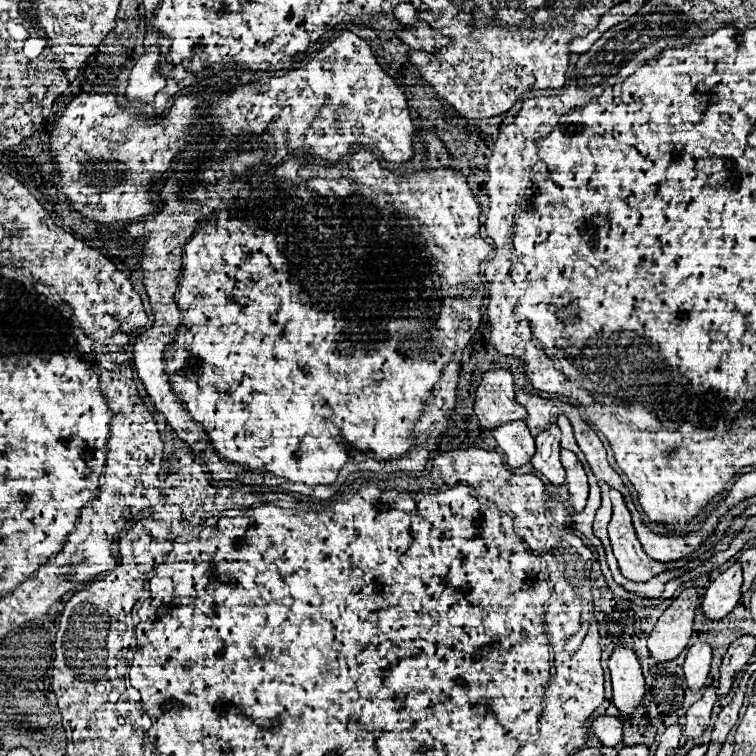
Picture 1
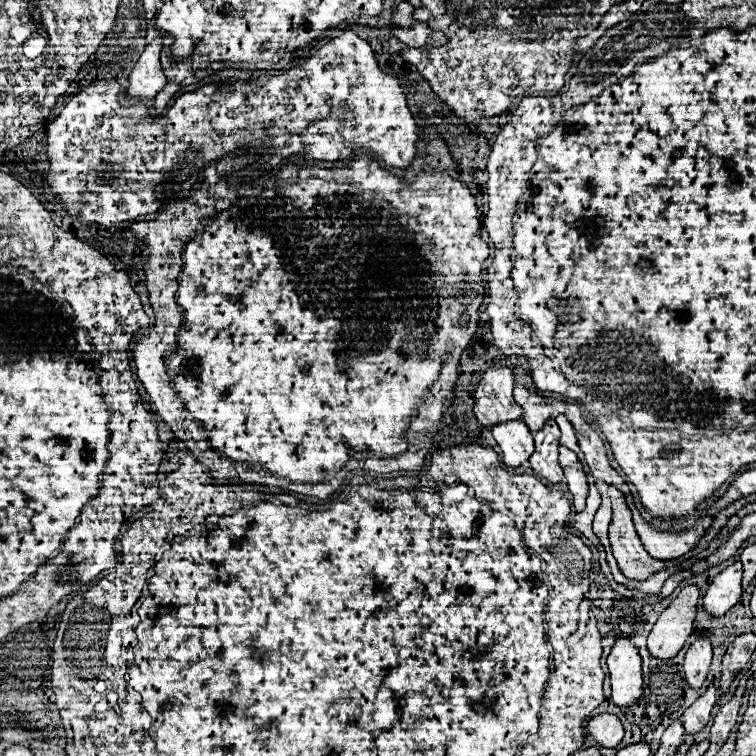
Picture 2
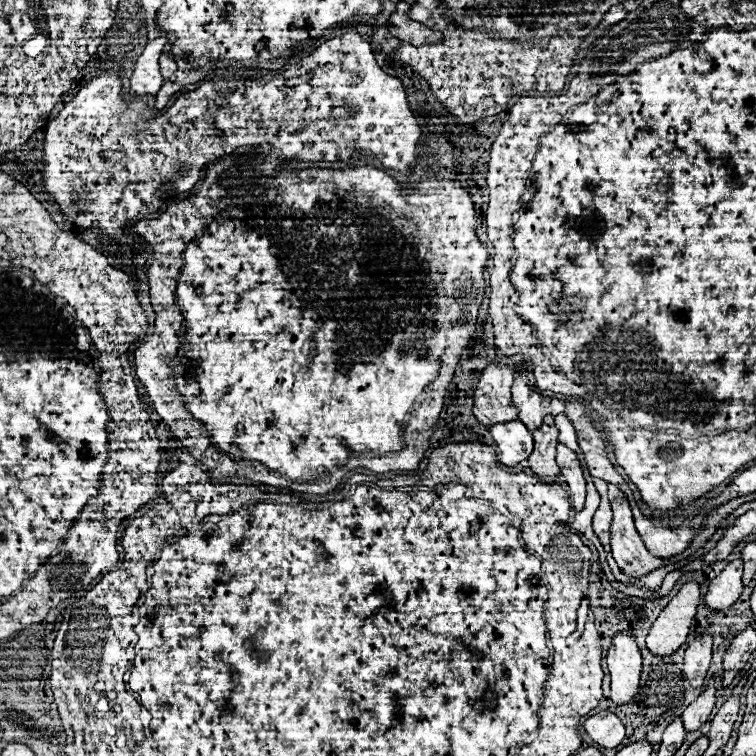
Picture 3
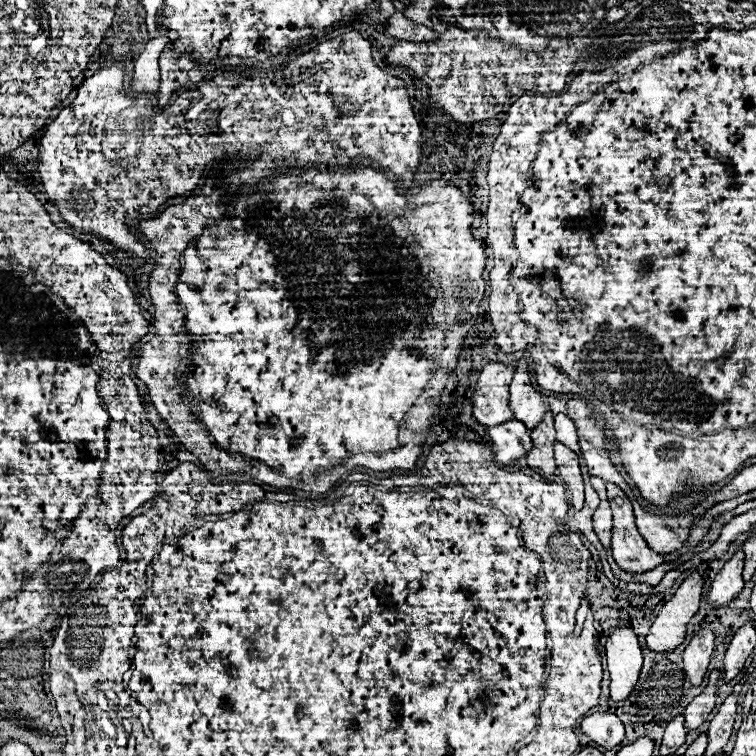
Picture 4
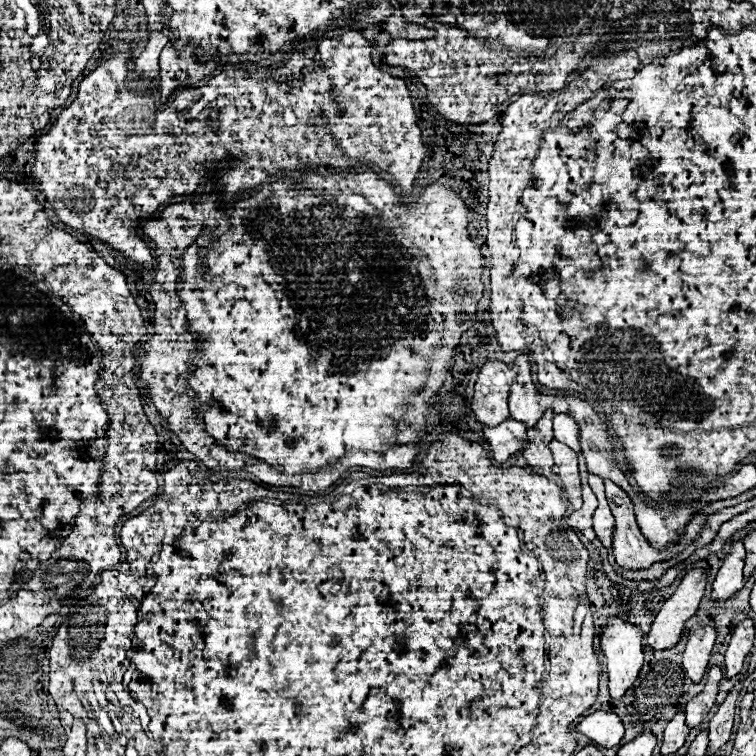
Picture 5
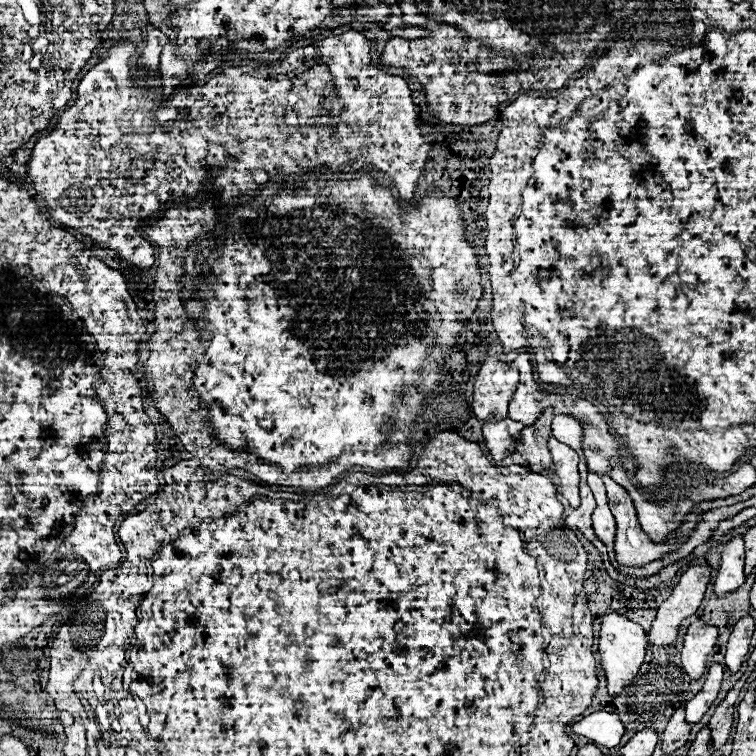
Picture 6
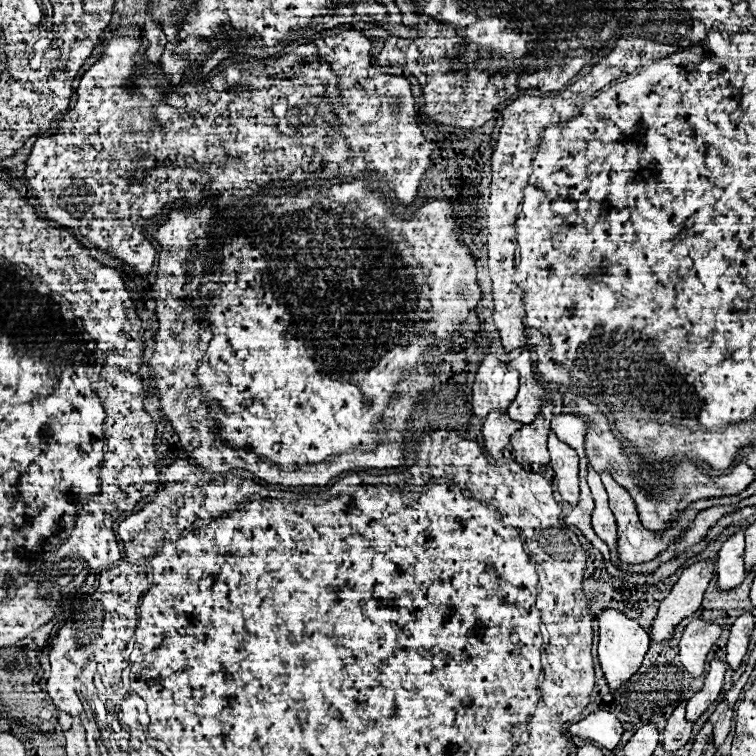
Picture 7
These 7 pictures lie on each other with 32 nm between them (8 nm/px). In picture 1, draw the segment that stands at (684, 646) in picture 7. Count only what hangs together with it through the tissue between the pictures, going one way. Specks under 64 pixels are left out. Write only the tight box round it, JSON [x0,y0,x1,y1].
[684,642,712,690]

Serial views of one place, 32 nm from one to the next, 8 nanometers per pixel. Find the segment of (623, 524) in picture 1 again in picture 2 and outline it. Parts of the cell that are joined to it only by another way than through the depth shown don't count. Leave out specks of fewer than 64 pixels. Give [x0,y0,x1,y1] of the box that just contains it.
[608,486,676,580]

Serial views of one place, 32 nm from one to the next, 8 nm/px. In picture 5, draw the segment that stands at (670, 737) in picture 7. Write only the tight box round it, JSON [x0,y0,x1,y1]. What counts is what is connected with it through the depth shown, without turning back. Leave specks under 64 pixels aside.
[662,712,690,754]

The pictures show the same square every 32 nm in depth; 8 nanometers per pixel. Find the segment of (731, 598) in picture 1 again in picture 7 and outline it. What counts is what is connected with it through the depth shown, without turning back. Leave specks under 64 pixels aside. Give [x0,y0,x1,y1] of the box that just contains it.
[718,532,744,590]

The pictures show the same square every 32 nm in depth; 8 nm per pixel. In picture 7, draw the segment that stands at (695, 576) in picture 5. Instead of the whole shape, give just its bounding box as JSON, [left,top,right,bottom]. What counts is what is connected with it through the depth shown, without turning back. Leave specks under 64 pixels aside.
[650,560,714,642]

